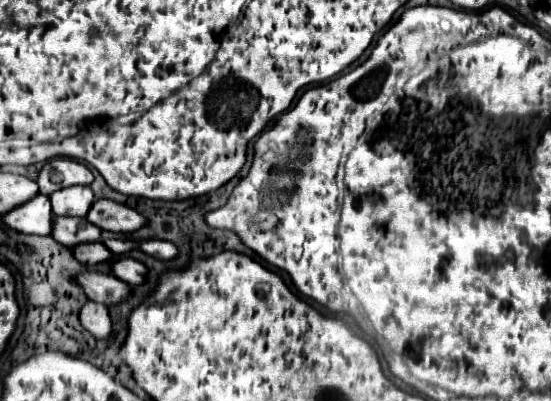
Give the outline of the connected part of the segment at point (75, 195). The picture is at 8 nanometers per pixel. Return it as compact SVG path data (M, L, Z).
M70 186L50 194L50 202L56 216L86 216L94 202L94 192L90 186Z

